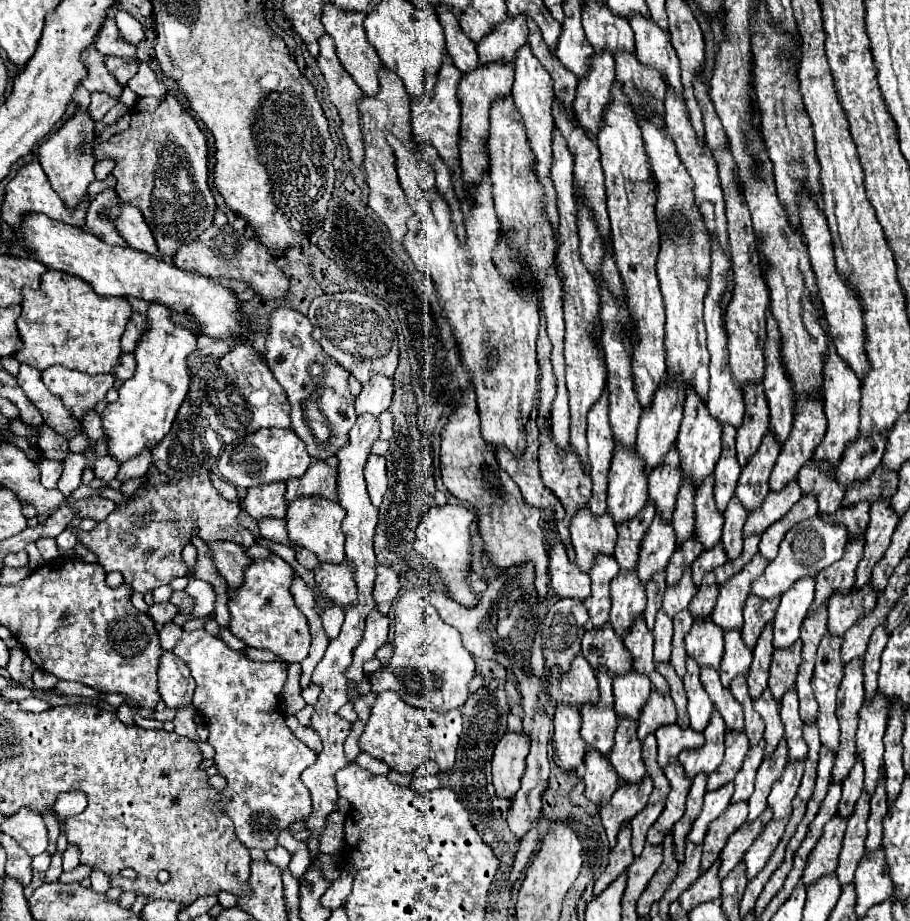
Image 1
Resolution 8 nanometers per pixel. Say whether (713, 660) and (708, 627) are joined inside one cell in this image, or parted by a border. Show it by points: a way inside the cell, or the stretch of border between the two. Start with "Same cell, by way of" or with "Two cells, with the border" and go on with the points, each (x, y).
Same cell, by way of (714, 644)

